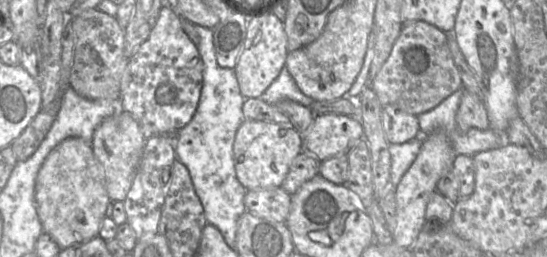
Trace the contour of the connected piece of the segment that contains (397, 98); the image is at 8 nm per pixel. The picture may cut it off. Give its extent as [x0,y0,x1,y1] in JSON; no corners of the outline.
[372,20,463,116]

